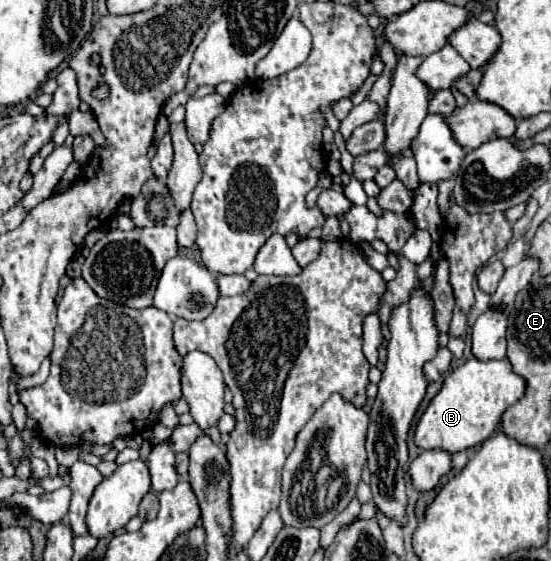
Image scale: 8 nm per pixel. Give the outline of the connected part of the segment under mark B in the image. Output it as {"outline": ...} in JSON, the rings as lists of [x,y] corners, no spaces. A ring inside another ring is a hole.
{"outline":[[[469,357],[463,365],[455,367],[445,377],[443,387],[419,417],[413,441],[419,449],[441,449],[447,453],[477,447],[487,437],[491,437],[491,433],[499,425],[503,411],[517,399],[521,399],[523,393],[525,381],[517,373],[513,373],[507,359],[479,361],[475,357]]]}

